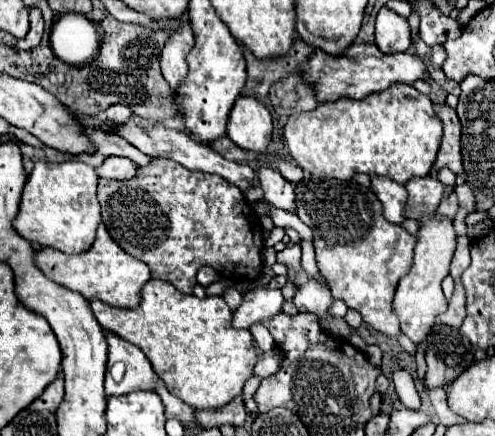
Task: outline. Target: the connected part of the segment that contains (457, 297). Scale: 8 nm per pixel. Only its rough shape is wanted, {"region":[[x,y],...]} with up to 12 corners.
{"region":[[455,284],[447,312],[439,318],[447,326],[461,326],[465,318],[465,290]]}

